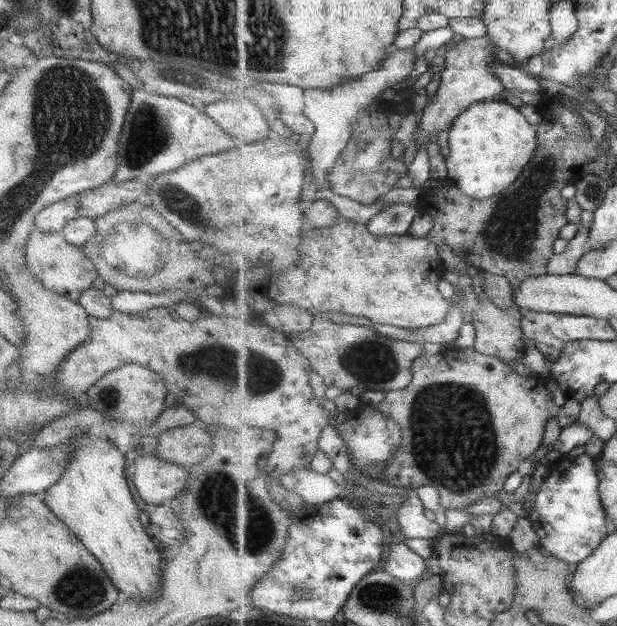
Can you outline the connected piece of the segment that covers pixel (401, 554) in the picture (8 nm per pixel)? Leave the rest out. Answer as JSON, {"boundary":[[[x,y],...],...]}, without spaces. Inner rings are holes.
{"boundary":[[[405,542],[391,546],[390,554],[383,562],[382,568],[405,583],[416,584],[421,581],[420,575],[428,571],[424,557],[415,553]]]}

